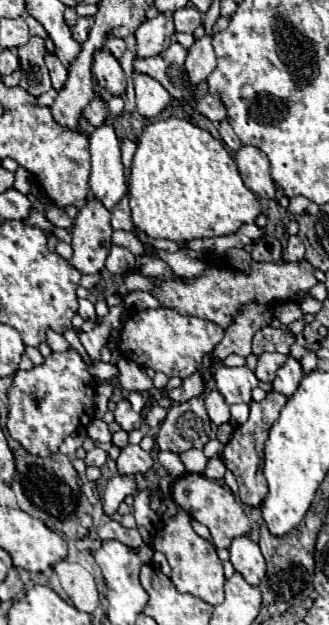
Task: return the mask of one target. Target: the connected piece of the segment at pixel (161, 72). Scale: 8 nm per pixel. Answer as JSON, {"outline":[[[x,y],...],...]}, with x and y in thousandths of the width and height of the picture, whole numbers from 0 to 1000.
{"outline":[[[529,66],[486,88],[444,91],[444,94],[413,91],[407,114],[468,123],[535,162],[547,162],[578,152],[578,136],[559,117],[559,94],[565,94],[565,78]]]}

